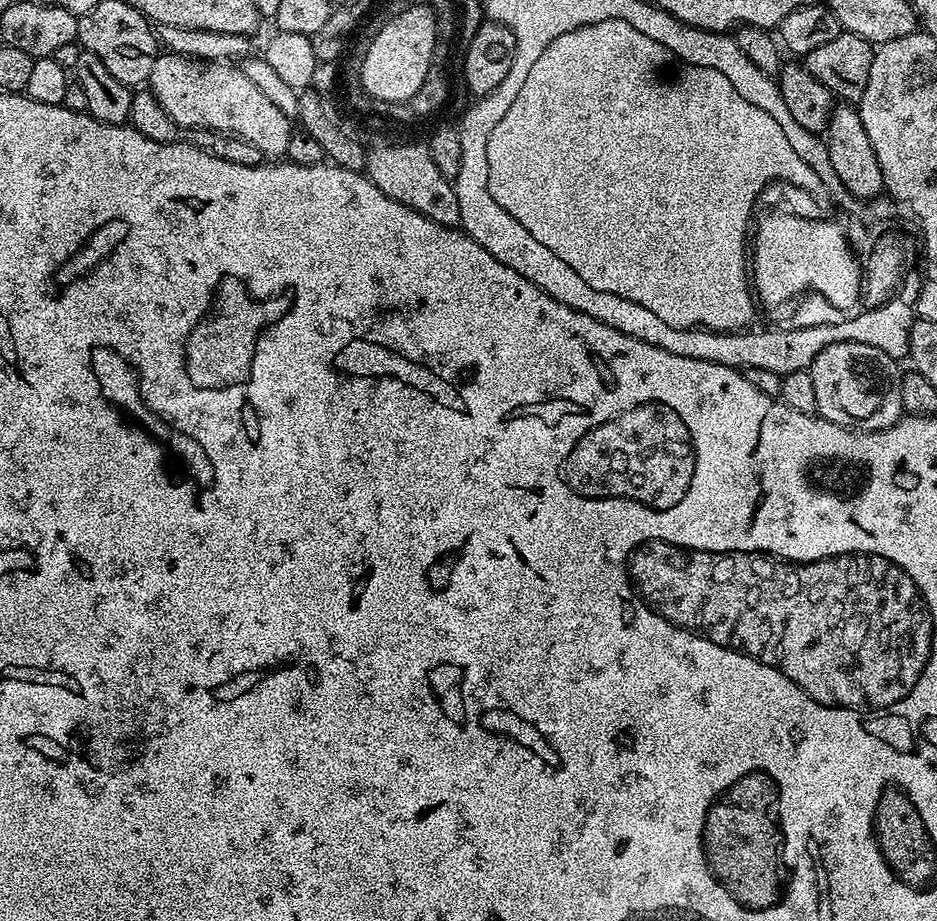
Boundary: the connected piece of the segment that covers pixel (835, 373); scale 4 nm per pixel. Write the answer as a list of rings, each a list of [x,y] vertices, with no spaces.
[[[843,340],[826,346],[812,359],[812,381],[814,382],[814,402],[816,412],[825,420],[834,422],[843,428],[877,432],[889,428],[905,415],[902,402],[902,368],[899,368],[897,357],[886,354],[866,342]]]

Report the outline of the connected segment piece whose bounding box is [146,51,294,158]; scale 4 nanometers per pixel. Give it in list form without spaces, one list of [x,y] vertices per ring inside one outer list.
[[[165,51],[157,55],[146,84],[154,94],[154,98],[158,98],[162,110],[166,110],[166,114],[181,129],[204,128],[200,130],[207,130],[212,134],[237,136],[240,140],[250,142],[250,146],[259,150],[261,157],[264,158],[280,158],[287,153],[294,135],[293,121],[288,119],[286,114],[282,114],[265,94],[262,94],[259,87],[243,73],[240,66],[215,60],[195,60],[193,56],[179,56],[177,52]]]

